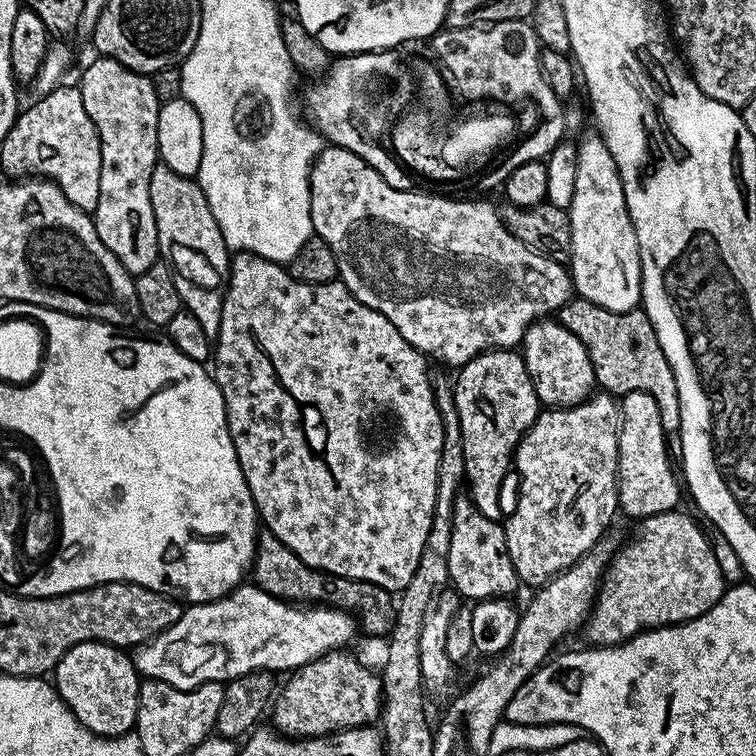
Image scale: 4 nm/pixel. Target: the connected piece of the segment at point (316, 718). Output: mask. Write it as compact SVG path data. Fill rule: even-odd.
M337 650L335 652L327 652L322 658L318 658L314 662L310 662L306 666L297 668L295 672L287 677L288 680L283 681L282 687L279 689L278 695L275 697L274 703L270 708L271 727L279 732L281 736L290 736L293 738L303 738L305 736L329 736L331 732L338 732L341 728L362 728L371 725L373 722L379 721L382 716L382 680L379 675L376 676L364 664L359 664L354 657L351 656L351 651Z

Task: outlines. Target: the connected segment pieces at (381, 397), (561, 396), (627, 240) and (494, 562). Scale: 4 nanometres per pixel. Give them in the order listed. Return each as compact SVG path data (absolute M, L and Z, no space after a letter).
M238 252L230 260L222 322L214 338L215 360L214 379L222 390L230 438L263 527L294 550L306 566L318 568L330 576L370 582L393 594L403 590L410 578L414 578L414 570L418 570L418 558L422 558L422 546L426 546L426 534L430 534L436 505L438 466L444 445L444 427L436 405L434 380L428 377L429 361L424 353L410 346L410 342L398 334L396 327L381 312L358 302L345 284L303 284L290 275L285 265L249 252Z
M545 318L528 327L522 341L522 355L526 370L530 374L530 382L534 386L534 394L541 405L548 408L572 408L593 395L597 387L594 366L590 362L590 354L586 354L586 346L582 346L582 342L578 342L578 338L574 338L574 334L570 334L570 330L566 330L566 326L562 326L559 319Z
M591 134L592 136L585 135L577 148L574 148L574 163L576 169L572 175L572 191L570 199L572 201L566 204L566 211L570 218L570 242L572 243L572 251L570 253L570 275L572 277L572 287L575 295L581 300L589 300L598 306L602 306L611 312L629 312L635 308L641 307L642 301L640 299L640 287L642 286L642 274L640 273L640 255L638 254L638 238L634 226L628 217L626 210L626 198L624 197L624 183L618 174L618 166L614 162L614 158L610 154L610 150L606 150L606 142L598 134Z
M467 494L457 496L454 502L448 578L451 587L468 602L508 598L522 584L516 576L514 562L510 562L503 523L486 518L486 514L474 506L472 497Z

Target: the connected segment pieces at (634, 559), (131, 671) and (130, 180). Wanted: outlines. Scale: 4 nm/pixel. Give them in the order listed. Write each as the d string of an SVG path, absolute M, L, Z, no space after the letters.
M681 510L654 514L639 521L636 540L621 547L613 555L612 561L601 579L596 594L596 603L582 625L582 632L588 635L587 643L592 646L625 644L631 636L647 632L649 628L666 628L669 624L684 624L698 618L722 598L726 581L722 570L718 570L718 561L714 559L714 550L704 536L703 527L695 524Z
M97 640L82 642L71 648L56 664L54 669L54 687L65 706L90 730L99 736L127 736L135 729L138 714L138 694L142 679L136 670L133 657L127 651L115 648L113 644L100 644Z
M100 56L80 76L78 87L82 94L82 103L86 106L86 114L90 114L90 122L98 130L100 149L102 150L102 174L98 190L98 206L94 213L98 238L118 258L118 262L133 277L141 276L160 256L158 246L158 230L154 222L154 206L150 206L150 174L154 174L160 158L158 150L158 114L162 96L156 93L152 85L153 77L143 72L135 72L122 62L112 60L109 56Z

